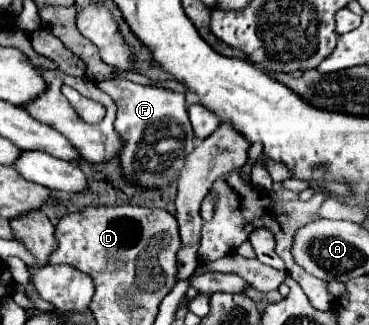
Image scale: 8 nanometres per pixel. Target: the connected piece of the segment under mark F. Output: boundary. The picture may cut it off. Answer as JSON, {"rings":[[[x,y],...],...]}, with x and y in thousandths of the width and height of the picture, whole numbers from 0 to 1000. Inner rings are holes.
{"rings":[[[301,240],[301,246],[279,246],[263,258],[285,289],[295,289],[312,320],[317,320],[317,369],[312,369],[312,394],[328,412],[328,425],[339,431],[339,462],[328,468],[328,511],[333,511],[333,535],[350,560],[377,566],[388,578],[447,578],[458,572],[469,554],[480,554],[496,505],[501,505],[501,480],[523,462],[523,394],[507,357],[507,314],[501,314],[501,289],[485,283],[463,283],[453,271],[425,271],[425,265],[382,265],[333,240]]]}

